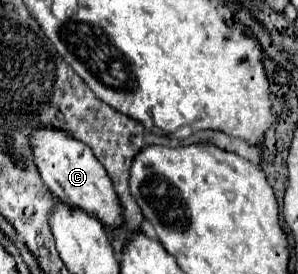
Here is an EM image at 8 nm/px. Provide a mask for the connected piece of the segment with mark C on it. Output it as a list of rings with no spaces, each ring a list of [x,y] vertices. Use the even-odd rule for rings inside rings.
[[[35,126],[35,130],[29,136],[29,144],[35,156],[35,166],[45,182],[45,186],[55,194],[65,198],[63,202],[81,206],[83,210],[95,214],[105,226],[119,226],[121,224],[121,204],[113,190],[113,184],[105,172],[105,168],[99,164],[95,154],[89,146],[85,146],[81,140],[73,138],[61,128],[55,126]]]

